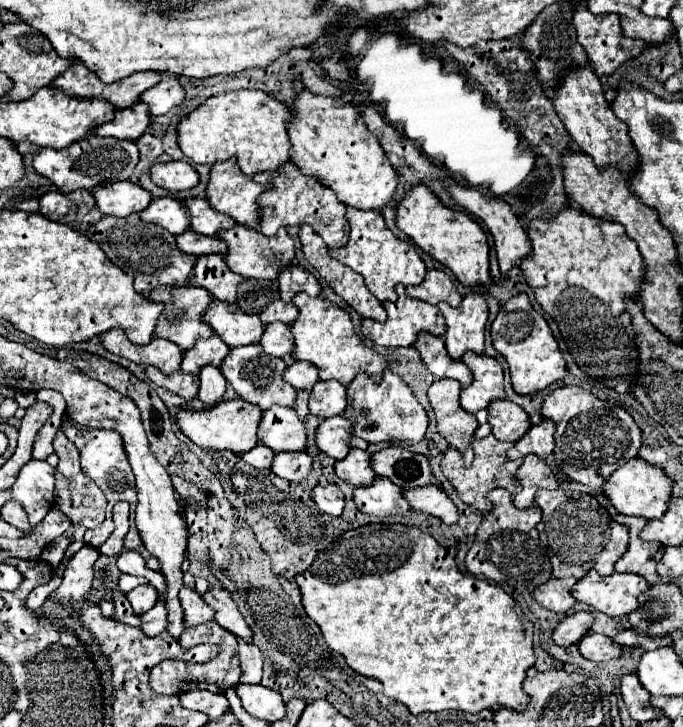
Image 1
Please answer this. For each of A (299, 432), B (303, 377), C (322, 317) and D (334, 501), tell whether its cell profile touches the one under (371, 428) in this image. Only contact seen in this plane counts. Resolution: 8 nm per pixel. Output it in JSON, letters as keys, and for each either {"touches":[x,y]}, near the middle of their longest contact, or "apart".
{"A":"apart","B":"apart","C":{"touches":[369,374]},"D":"apart"}

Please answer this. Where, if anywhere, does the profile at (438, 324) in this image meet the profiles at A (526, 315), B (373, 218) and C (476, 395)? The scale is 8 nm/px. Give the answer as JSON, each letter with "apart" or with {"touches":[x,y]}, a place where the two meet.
{"A":"apart","B":{"touches":[396,293]},"C":"apart"}

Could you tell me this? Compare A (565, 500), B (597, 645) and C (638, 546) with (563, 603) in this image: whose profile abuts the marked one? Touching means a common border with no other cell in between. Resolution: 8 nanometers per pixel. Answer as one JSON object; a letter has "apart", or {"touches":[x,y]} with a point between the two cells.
{"A":{"touches":[565,577]},"B":"apart","C":"apart"}

